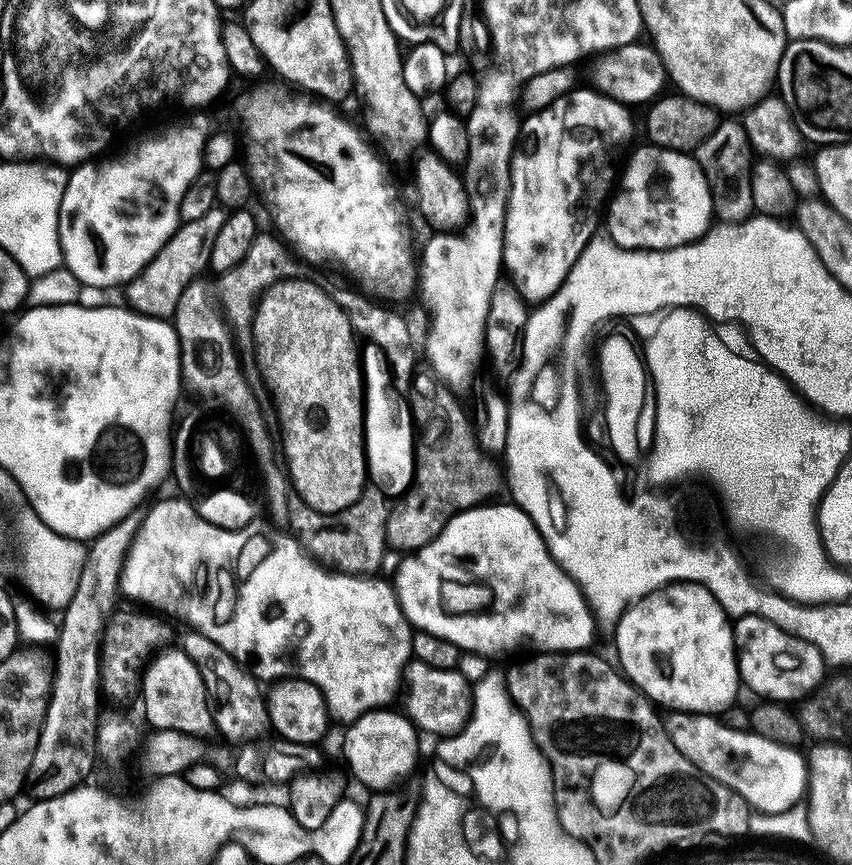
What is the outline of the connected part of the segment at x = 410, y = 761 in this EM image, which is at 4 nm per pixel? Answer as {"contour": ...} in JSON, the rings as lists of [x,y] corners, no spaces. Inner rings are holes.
{"contour":[[[387,707],[373,708],[364,712],[358,719],[347,725],[348,733],[344,736],[344,760],[352,771],[352,776],[360,784],[365,784],[373,793],[386,792],[400,786],[404,779],[411,774],[420,756],[420,740],[418,729],[403,711],[388,712]]]}

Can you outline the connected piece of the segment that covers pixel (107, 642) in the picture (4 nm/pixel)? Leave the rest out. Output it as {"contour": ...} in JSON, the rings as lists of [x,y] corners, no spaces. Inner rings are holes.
{"contour":[[[148,610],[136,611],[140,612],[113,612],[104,626],[104,635],[98,645],[98,680],[104,683],[105,694],[113,696],[116,700],[137,695],[138,685],[142,679],[142,662],[147,661],[153,653],[163,649],[171,641],[168,639],[171,638],[172,632],[160,621],[163,619],[159,615]]]}

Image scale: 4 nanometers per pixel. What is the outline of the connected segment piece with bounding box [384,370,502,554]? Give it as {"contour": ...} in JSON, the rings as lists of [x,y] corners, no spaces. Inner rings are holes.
{"contour":[[[427,371],[415,373],[416,389],[410,395],[412,419],[418,429],[418,439],[414,444],[414,459],[416,471],[412,473],[412,482],[408,491],[391,505],[388,521],[384,527],[384,538],[389,549],[401,554],[416,552],[422,546],[429,544],[459,512],[475,508],[491,501],[496,487],[501,487],[502,480],[496,477],[496,460],[481,448],[474,424],[468,421],[464,408],[460,405],[461,397],[452,389],[437,382]]]}

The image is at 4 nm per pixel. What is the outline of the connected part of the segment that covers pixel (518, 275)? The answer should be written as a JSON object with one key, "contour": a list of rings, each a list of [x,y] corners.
{"contour":[[[577,86],[565,96],[558,97],[550,106],[535,109],[530,116],[524,116],[520,126],[520,138],[518,141],[518,151],[512,156],[510,166],[510,190],[508,191],[508,205],[506,206],[506,218],[504,219],[504,267],[503,271],[510,279],[511,287],[520,293],[521,298],[529,305],[537,306],[552,297],[560,289],[562,282],[566,282],[566,274],[578,262],[578,254],[582,254],[584,247],[592,241],[592,237],[597,235],[596,219],[601,219],[602,209],[609,199],[614,188],[614,181],[618,176],[618,164],[616,168],[615,160],[619,158],[620,151],[628,144],[628,139],[632,136],[632,112],[633,109],[627,104],[621,104],[619,100],[607,96],[604,92],[597,92],[591,86]]]}

